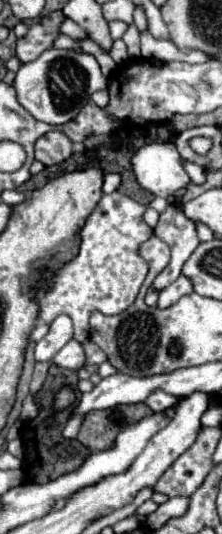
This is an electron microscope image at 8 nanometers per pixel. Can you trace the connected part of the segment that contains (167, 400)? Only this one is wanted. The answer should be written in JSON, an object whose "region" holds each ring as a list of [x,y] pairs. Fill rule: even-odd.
{"region":[[[156,391],[156,393],[152,393],[152,397],[148,397],[148,401],[144,401],[144,403],[156,413],[156,411],[164,411],[166,407],[172,407],[176,401],[178,401],[178,399],[174,399],[172,395]]]}

